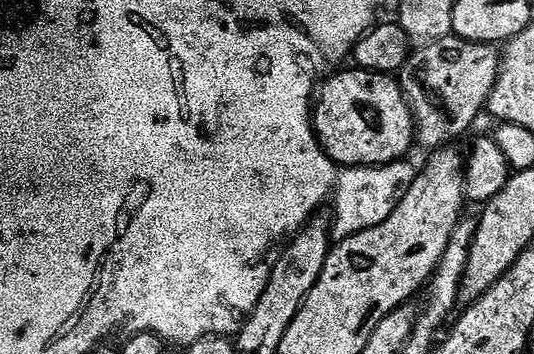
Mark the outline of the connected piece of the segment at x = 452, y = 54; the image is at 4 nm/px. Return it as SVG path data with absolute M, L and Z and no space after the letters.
M448 36L435 38L431 42L422 43L407 55L403 69L398 71L397 81L403 90L407 104L411 107L411 118L415 122L417 142L427 152L434 152L446 147L454 138L459 138L475 122L479 113L484 113L488 96L491 94L496 76L499 75L501 54L490 42L468 42L466 38Z

